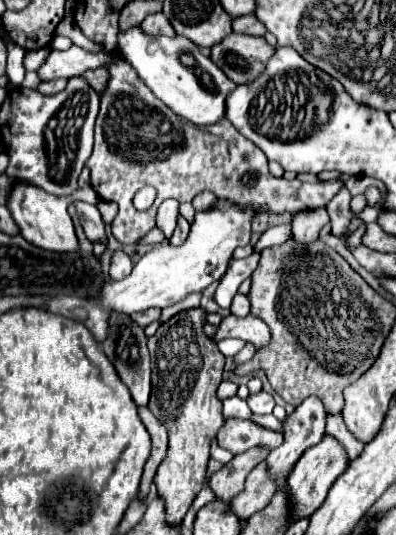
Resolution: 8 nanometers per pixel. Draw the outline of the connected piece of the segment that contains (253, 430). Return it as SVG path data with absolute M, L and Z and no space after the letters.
M226 420L218 432L218 444L226 450L230 450L232 454L240 454L248 448L254 446L268 446L268 448L276 448L282 444L282 434L262 428L258 424L254 424L252 420Z

